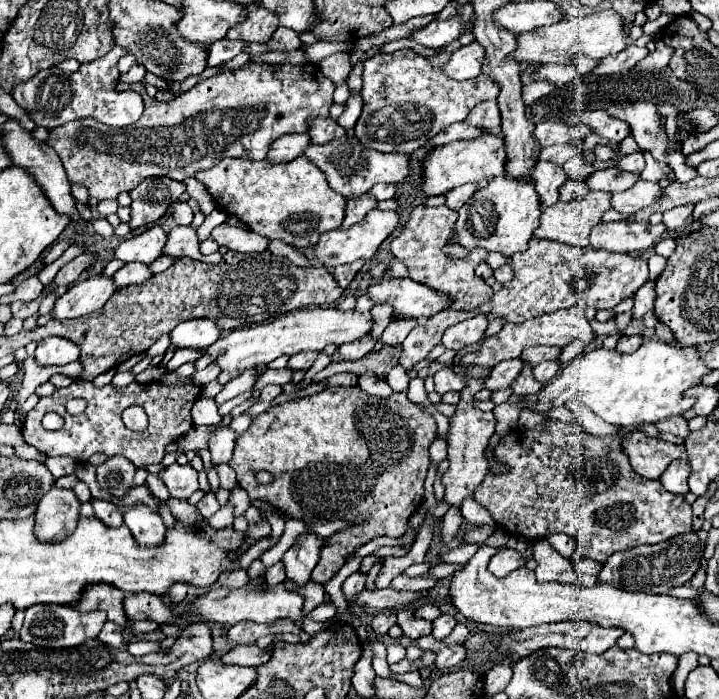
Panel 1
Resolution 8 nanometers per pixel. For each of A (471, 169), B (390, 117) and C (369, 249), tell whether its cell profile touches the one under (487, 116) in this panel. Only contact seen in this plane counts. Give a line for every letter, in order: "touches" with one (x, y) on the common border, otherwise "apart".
A: touches (493, 133)
B: touches (477, 104)
C: apart

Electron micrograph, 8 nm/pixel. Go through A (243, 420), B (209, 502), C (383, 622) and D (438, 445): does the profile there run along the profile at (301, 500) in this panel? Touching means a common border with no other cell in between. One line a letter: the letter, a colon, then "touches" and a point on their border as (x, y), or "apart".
A: touches (248, 427)
B: apart
C: apart
D: touches (428, 449)

